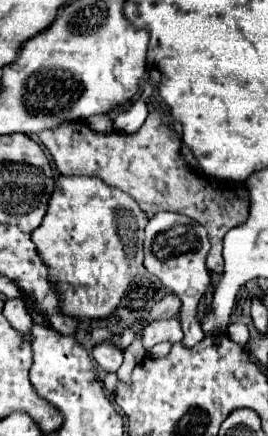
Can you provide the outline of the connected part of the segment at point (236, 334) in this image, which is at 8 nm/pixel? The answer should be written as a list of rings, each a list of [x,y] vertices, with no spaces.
[[[230,324],[228,326],[228,336],[230,340],[234,340],[236,344],[244,346],[248,342],[248,328],[244,324]]]

